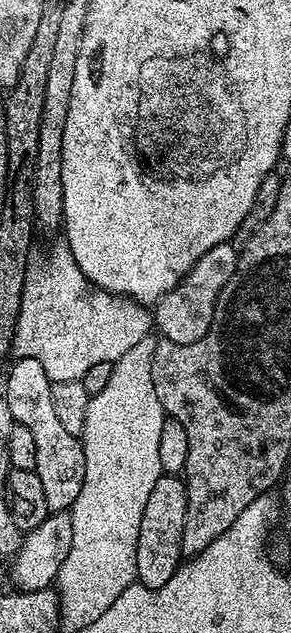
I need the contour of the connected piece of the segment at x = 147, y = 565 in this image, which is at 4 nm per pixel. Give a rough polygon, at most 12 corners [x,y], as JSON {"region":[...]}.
{"region":[[162,474],[142,510],[136,579],[166,586],[182,563],[186,490]]}

